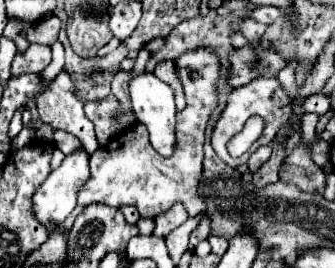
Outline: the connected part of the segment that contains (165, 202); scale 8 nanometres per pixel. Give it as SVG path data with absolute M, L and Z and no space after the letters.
M199 49L193 53L185 53L181 61L175 65L177 75L183 83L187 109L177 113L177 153L173 157L161 157L149 145L149 133L141 123L137 123L131 131L125 129L119 139L113 139L111 145L99 147L89 161L91 177L79 189L77 205L87 207L91 203L103 203L111 207L135 205L141 217L157 217L173 205L173 201L181 201L189 209L189 217L205 213L205 197L199 195L199 181L203 175L203 133L211 111L215 109L217 91L215 83L219 79L219 59L213 51Z

